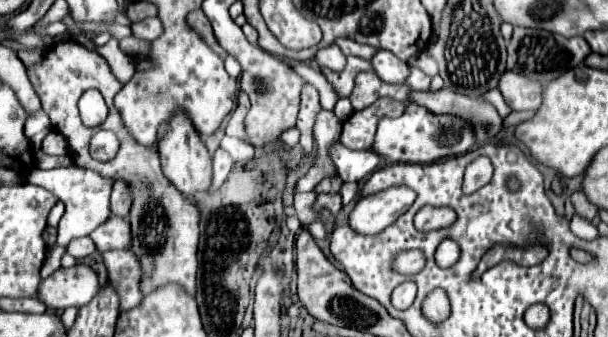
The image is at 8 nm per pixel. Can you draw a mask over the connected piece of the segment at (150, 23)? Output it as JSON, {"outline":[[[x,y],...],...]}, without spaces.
{"outline":[[[145,18],[145,20],[141,20],[141,22],[131,24],[131,32],[133,32],[135,38],[155,40],[155,38],[163,32],[163,26],[161,26],[159,18]]]}

